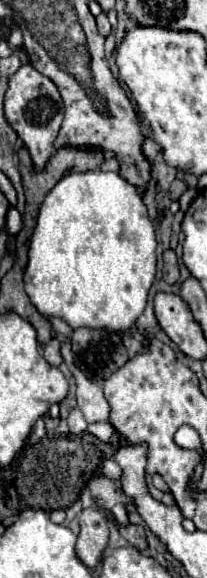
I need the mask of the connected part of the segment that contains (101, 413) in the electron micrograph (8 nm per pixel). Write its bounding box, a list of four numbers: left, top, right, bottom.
[61,339,110,424]

